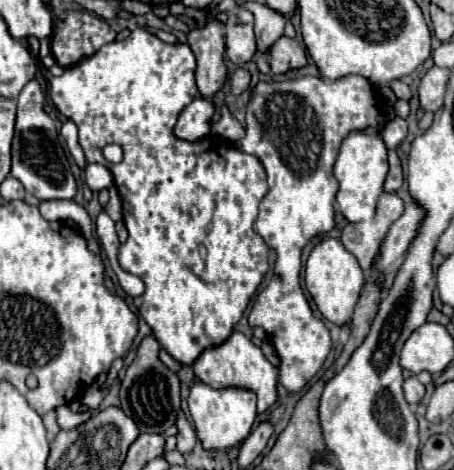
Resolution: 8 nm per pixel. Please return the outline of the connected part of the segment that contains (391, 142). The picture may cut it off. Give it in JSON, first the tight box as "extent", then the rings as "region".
{"extent":[382,117,408,149],"region":[[[394,117],[392,121],[388,121],[384,127],[382,127],[382,137],[384,137],[384,143],[386,143],[386,147],[388,149],[396,149],[400,143],[402,143],[402,139],[406,137],[406,133],[408,133],[408,123],[406,123],[406,119],[402,119],[402,117]]]}

